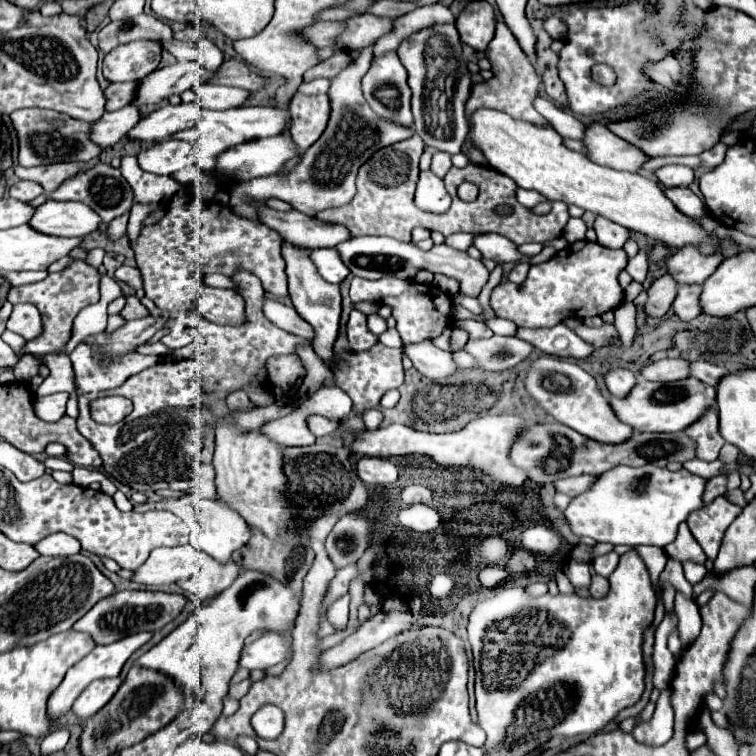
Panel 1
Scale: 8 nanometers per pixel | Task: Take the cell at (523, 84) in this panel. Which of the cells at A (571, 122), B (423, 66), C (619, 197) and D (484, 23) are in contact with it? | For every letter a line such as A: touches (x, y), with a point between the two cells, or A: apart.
A: touches (538, 111)
B: touches (466, 102)
C: touches (507, 114)
D: touches (492, 37)

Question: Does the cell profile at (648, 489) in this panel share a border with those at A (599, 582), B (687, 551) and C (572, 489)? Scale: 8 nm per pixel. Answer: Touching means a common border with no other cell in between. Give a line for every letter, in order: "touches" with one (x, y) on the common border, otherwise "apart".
A: apart
B: touches (676, 534)
C: touches (587, 488)

